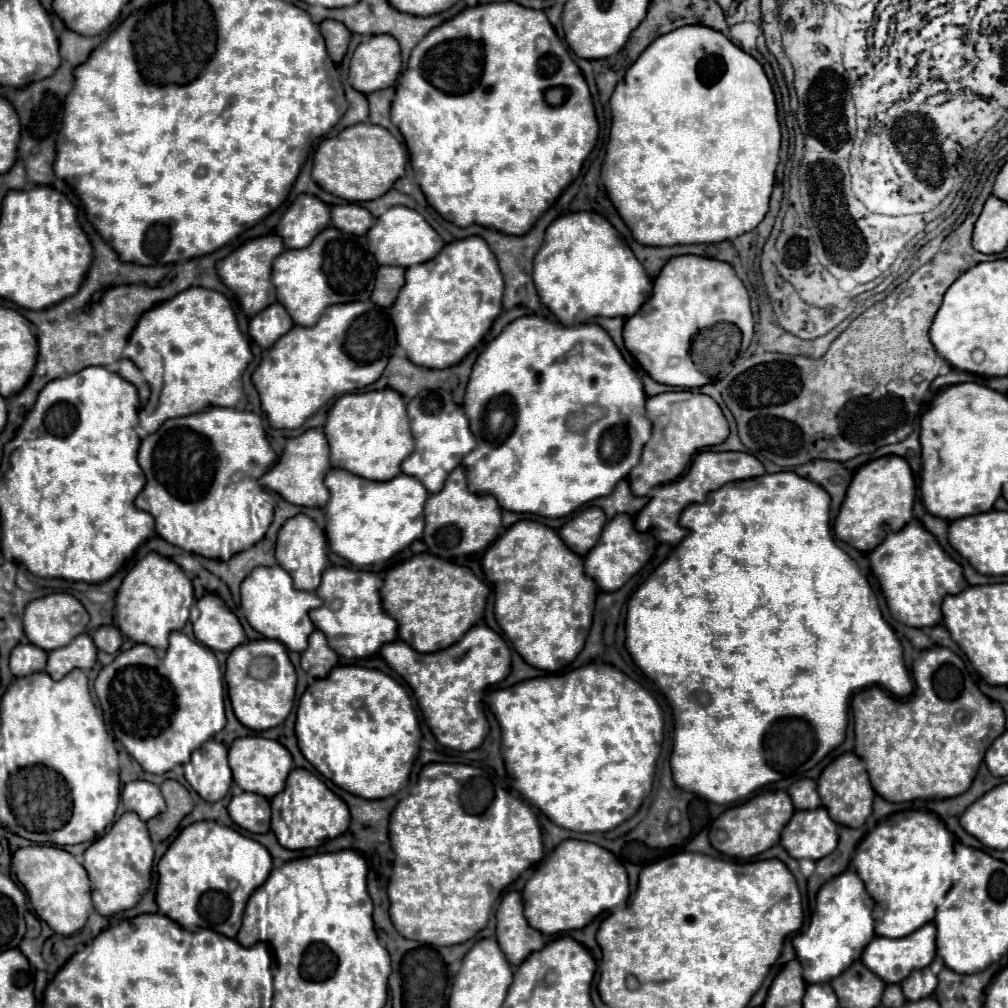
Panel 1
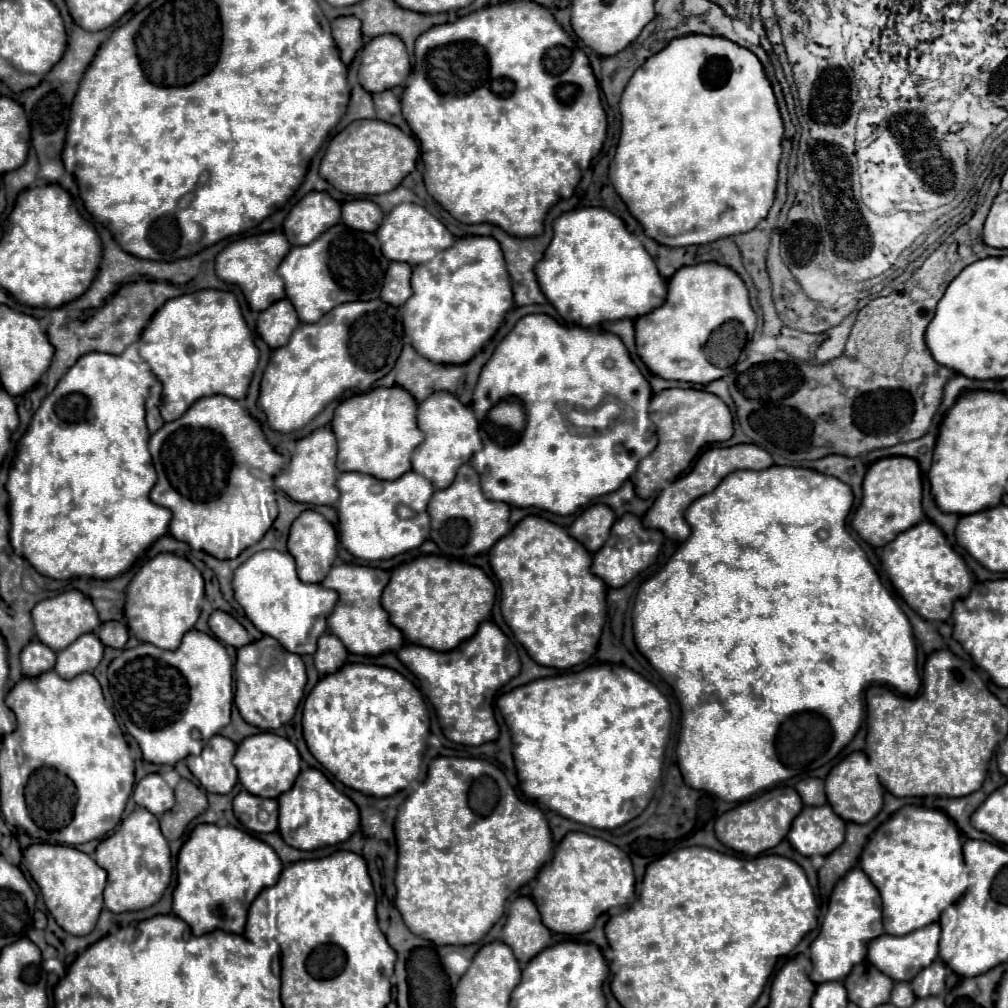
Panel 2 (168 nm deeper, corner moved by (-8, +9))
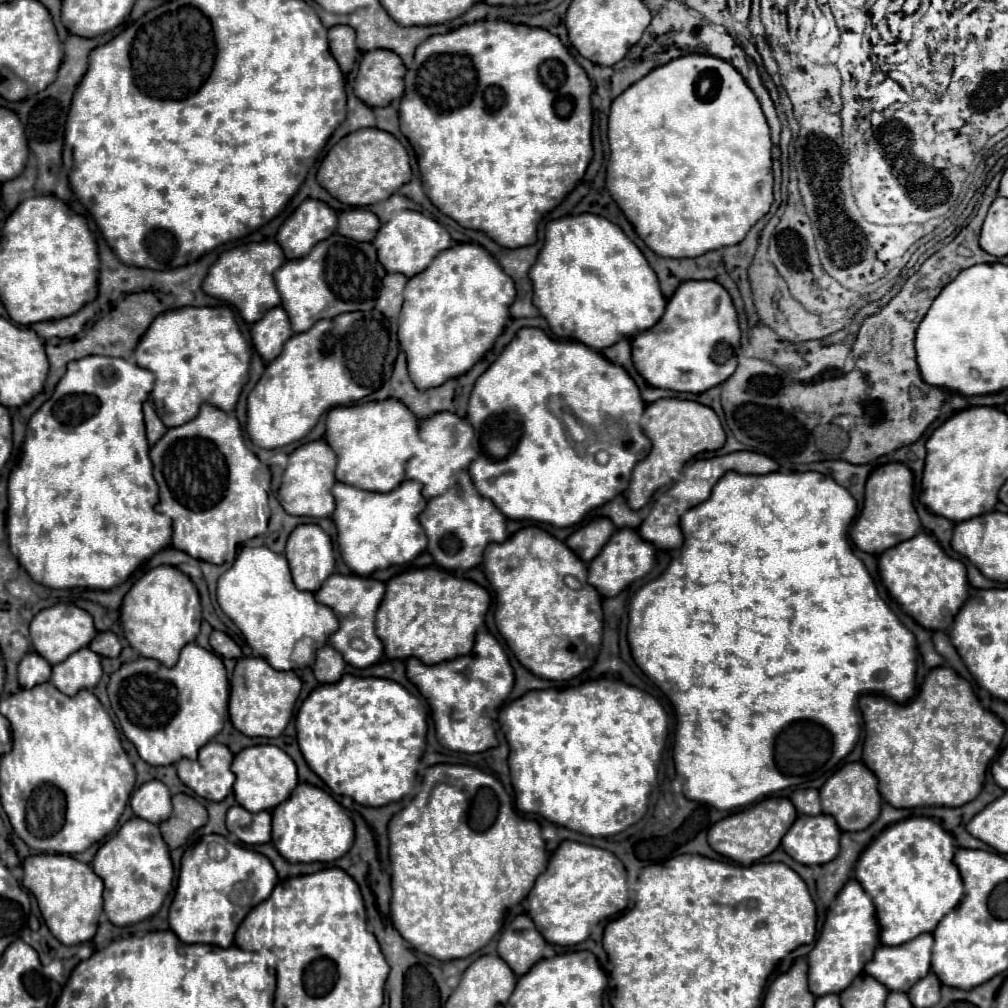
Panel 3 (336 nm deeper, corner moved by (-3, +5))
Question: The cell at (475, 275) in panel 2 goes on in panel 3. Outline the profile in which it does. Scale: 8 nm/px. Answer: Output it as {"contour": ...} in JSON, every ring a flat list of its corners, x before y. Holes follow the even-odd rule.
{"contour":[[455,244,455,246,447,248,447,250,443,250,441,254,437,254,435,260,431,262,431,266,429,266,427,270,423,270,423,272,417,274,417,276,413,276,413,278,407,282,407,290,403,292,403,298,405,298,405,300,403,300,403,310,401,310,401,314,399,314,399,332,397,332,397,334,399,334,399,344,401,344,401,348,403,348,405,356,407,356,407,370,409,370,409,374,411,374,411,380,413,380,415,388,417,388,417,390,429,390,429,388,441,386,443,382,447,382,447,380,451,380,451,378,457,378,457,376,469,372,469,370,473,368,473,364,477,364,477,362,491,350,491,346,495,344,497,336,503,332,503,328,505,328,505,324,507,324,507,318,509,318,509,306,513,304,515,294,517,294,517,292,515,292,513,280,503,272,503,268,497,264,497,260,495,260,483,246,479,246,479,244]]}

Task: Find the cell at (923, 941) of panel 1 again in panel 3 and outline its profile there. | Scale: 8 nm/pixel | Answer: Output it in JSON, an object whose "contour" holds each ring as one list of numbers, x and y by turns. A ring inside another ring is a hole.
{"contour":[[921,934,901,946,881,946,875,958,865,966,865,972,877,982,883,982,891,992,907,992,919,978,929,974,931,950,931,934]]}

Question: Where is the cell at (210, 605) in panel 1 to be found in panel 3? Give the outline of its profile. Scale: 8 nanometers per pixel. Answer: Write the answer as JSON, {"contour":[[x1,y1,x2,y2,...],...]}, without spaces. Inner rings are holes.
{"contour":[[213,630,211,636,209,636,209,644,213,648,215,654,219,654,221,658,241,658,241,648,223,632,219,630]]}

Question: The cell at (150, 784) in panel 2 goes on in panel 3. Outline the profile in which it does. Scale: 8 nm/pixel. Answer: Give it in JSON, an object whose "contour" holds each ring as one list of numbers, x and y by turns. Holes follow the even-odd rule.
{"contour":[[159,780,145,782,139,790,133,792,131,808,135,816,153,824,161,824,161,820,167,820,171,816,171,794]]}

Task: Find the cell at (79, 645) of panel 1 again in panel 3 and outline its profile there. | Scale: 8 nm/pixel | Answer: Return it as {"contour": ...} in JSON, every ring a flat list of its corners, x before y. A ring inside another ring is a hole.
{"contour":[[77,650,65,662,53,666,51,684,67,696,75,696,79,690,93,690,103,676,101,658,89,650]]}

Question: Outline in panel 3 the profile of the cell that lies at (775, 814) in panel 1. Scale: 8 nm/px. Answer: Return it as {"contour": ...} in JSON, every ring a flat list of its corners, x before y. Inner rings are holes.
{"contour":[[765,798,741,812,735,812,717,824,709,828,709,846,733,862,739,862,743,866,749,866,765,856,769,856,781,842,783,834,789,830,789,826,795,822,797,810,791,806,791,800,787,798]]}

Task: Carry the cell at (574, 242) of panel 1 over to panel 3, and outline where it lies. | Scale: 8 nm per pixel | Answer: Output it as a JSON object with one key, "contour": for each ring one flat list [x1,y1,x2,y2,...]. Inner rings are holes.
{"contour":[[595,214,563,216,559,220,551,220,545,228,545,246,531,266,529,278,533,282,533,304,549,322,551,332,559,338,577,340,593,350,609,348,621,338,633,338,635,334,653,328,667,306,657,274,651,270,641,250,617,224]]}

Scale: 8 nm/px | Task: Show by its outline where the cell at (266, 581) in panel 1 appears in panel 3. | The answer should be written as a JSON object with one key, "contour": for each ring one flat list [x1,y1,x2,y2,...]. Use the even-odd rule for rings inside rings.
{"contour":[[265,546,241,548,233,566,217,582,217,602,241,630,247,644,281,672,310,666,315,650,312,644,304,642,315,642,315,648,321,648,339,628,339,620,327,606,319,606,313,594,295,588,285,556]]}

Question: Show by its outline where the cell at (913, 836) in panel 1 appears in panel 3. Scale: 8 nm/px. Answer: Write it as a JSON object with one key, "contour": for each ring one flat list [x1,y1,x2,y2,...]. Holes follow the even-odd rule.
{"contour":[[907,818,901,822,895,822,887,826,873,842,871,846,861,854,855,878,865,888,865,892,873,898,875,910,877,910,877,922,881,928,881,944,887,946,899,946,923,932,933,932,939,920,953,910,959,902,965,898,965,884,961,882,959,868,953,864,953,854,959,848,955,847,953,836,943,830,943,826,937,820,931,818]]}

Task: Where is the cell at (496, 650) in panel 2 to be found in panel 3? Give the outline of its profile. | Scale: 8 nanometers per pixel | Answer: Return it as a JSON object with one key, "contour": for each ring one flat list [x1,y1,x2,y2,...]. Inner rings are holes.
{"contour":[[479,632,475,636,475,646,471,654,459,656,451,662,427,666,417,658,409,658,407,678,429,702,435,720,437,740,445,748,475,754,497,746,493,722,497,720,495,714,501,708,505,696,509,696,513,688,513,668,501,644,489,632]]}

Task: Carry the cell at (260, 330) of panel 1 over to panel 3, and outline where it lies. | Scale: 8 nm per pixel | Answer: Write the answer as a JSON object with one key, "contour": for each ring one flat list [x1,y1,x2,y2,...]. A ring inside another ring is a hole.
{"contour":[[281,306,271,308,259,322,253,324,251,328,251,338,253,338,253,346,259,352,259,356,265,362,275,360,281,350,283,344,293,336,289,318,285,314,285,310]]}

